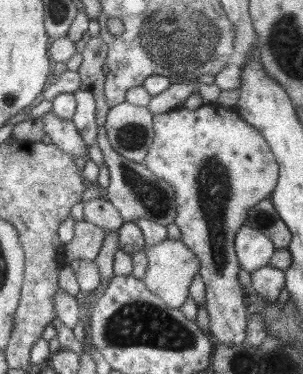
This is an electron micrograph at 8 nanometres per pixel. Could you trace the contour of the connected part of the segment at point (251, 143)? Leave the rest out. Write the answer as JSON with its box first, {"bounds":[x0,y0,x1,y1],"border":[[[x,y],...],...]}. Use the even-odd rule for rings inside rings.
{"bounds":[144,102,279,347],"border":[[[215,102],[203,104],[197,110],[190,110],[184,106],[176,106],[170,112],[153,115],[154,138],[151,149],[148,150],[144,164],[148,167],[150,172],[153,172],[156,177],[165,180],[175,190],[175,201],[177,202],[177,215],[175,218],[176,226],[180,228],[182,233],[181,241],[196,255],[199,260],[199,274],[205,284],[206,292],[206,308],[209,316],[209,335],[215,344],[223,344],[228,347],[234,347],[245,342],[247,322],[249,321],[251,310],[244,305],[244,292],[243,286],[238,281],[238,272],[241,266],[239,265],[237,254],[235,253],[235,236],[238,229],[246,224],[248,211],[256,206],[261,200],[269,199],[272,191],[276,188],[277,180],[279,177],[279,166],[272,154],[270,146],[264,140],[260,131],[248,124],[236,109],[224,108],[218,106]]]}

